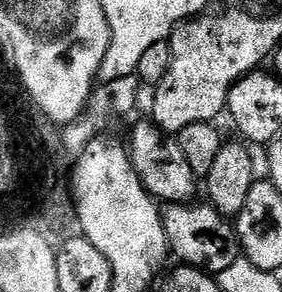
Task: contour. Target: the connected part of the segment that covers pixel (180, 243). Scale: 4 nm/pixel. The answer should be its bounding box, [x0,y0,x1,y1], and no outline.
[160,202,242,276]

